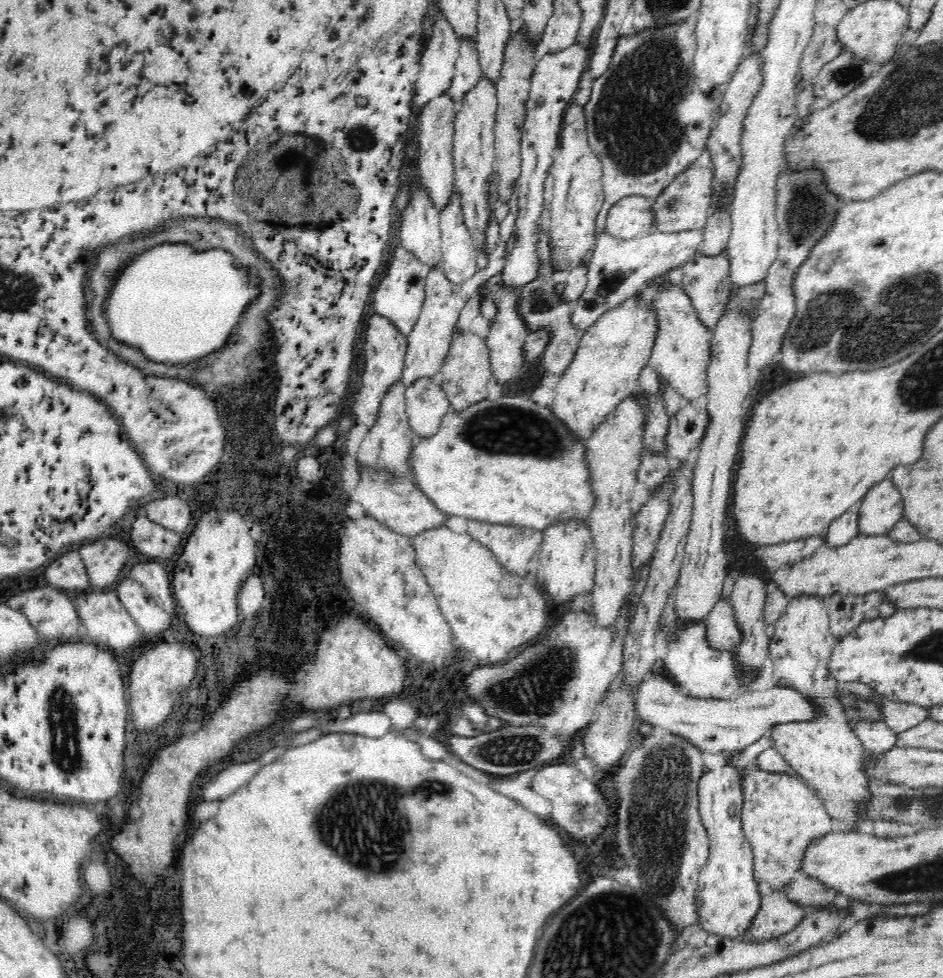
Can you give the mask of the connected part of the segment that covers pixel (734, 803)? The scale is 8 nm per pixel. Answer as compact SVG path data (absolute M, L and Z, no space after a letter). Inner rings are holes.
M722 752L722 754L727 757L726 765L720 770L706 769L707 772L704 772L704 774L702 774L702 778L698 780L698 811L700 811L700 817L702 817L702 825L706 827L706 833L708 833L710 848L706 864L704 864L704 866L700 869L699 879L697 882L698 890L696 892L697 913L699 916L701 927L708 933L714 933L720 935L721 937L730 937L733 939L738 939L740 936L744 935L744 932L746 932L746 930L750 928L752 920L754 920L754 917L756 916L756 914L758 914L758 910L760 910L761 908L758 883L756 883L756 879L754 879L753 854L751 851L750 843L746 840L741 827L741 810L743 807L743 790L741 785L742 773L738 773L737 770L730 766L730 760L733 756L736 755L736 753L738 752Z

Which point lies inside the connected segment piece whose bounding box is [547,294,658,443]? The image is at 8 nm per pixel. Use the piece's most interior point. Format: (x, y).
(613, 351)

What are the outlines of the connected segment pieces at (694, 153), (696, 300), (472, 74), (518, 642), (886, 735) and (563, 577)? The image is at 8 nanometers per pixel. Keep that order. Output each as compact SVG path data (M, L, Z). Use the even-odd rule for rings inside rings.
M687 20L662 28L644 28L629 37L622 34L616 42L608 70L592 81L591 97L583 108L590 149L603 167L605 199L596 220L596 238L604 231L609 211L616 202L626 196L654 200L706 150L710 130L718 116L718 104L696 86L693 65L696 49L695 31L688 27Z
M722 250L716 256L704 256L697 251L690 261L680 266L683 272L681 287L686 291L686 294L692 299L692 305L698 313L698 319L708 327L714 329L716 322L720 320L726 304L730 299L730 290L734 287L730 279L729 260L727 251Z
M460 38L458 43L460 46L458 57L454 61L454 78L448 90L449 97L457 104L464 100L464 94L472 90L483 76L476 41Z
M444 525L424 530L411 537L411 541L416 551L416 563L424 573L426 582L438 601L440 611L452 626L456 642L464 646L468 652L472 652L476 658L492 664L506 662L518 652L518 648L522 650L524 646L536 642L542 634L550 630L553 624L550 624L552 620L548 614L546 600L534 588L534 583L530 584L530 581L502 566L488 547L474 540L467 532L459 534Z
M860 720L854 726L854 732L860 739L865 750L874 756L874 754L882 754L896 747L895 733L884 721L870 722L869 720Z
M568 520L544 528L539 552L539 578L546 582L546 592L559 603L572 602L576 596L590 592L594 586L595 556L594 541L586 523Z

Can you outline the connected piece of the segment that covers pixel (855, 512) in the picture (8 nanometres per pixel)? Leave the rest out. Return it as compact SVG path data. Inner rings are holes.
M863 500L852 504L842 516L830 522L827 532L824 534L824 546L837 547L846 544L858 534L859 508Z

